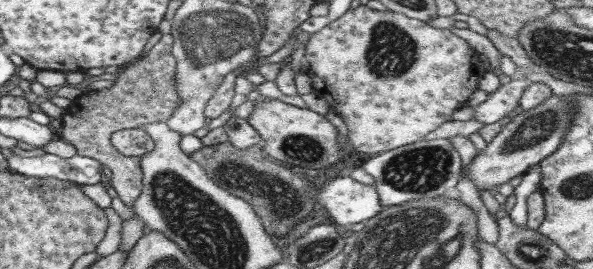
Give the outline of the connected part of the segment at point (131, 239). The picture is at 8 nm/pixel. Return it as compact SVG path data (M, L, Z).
M162 35L147 54L131 64L121 68L114 80L114 85L103 90L90 90L71 101L66 107L62 119L62 126L58 137L76 147L80 156L92 157L102 165L108 167L112 173L109 181L111 187L118 193L118 197L133 209L133 216L123 220L121 229L121 245L119 249L129 252L141 239L144 221L135 213L135 200L139 198L143 187L143 174L140 167L140 157L126 156L119 153L111 143L111 134L117 130L142 128L149 122L166 122L175 108L181 104L181 97L175 85L176 59L171 53L174 44L172 35Z

